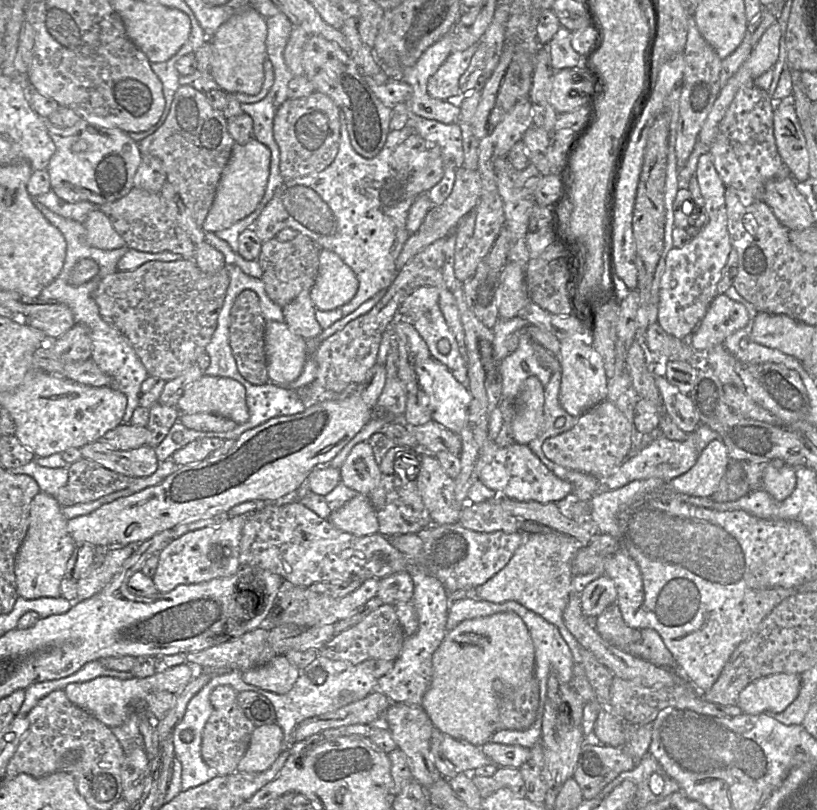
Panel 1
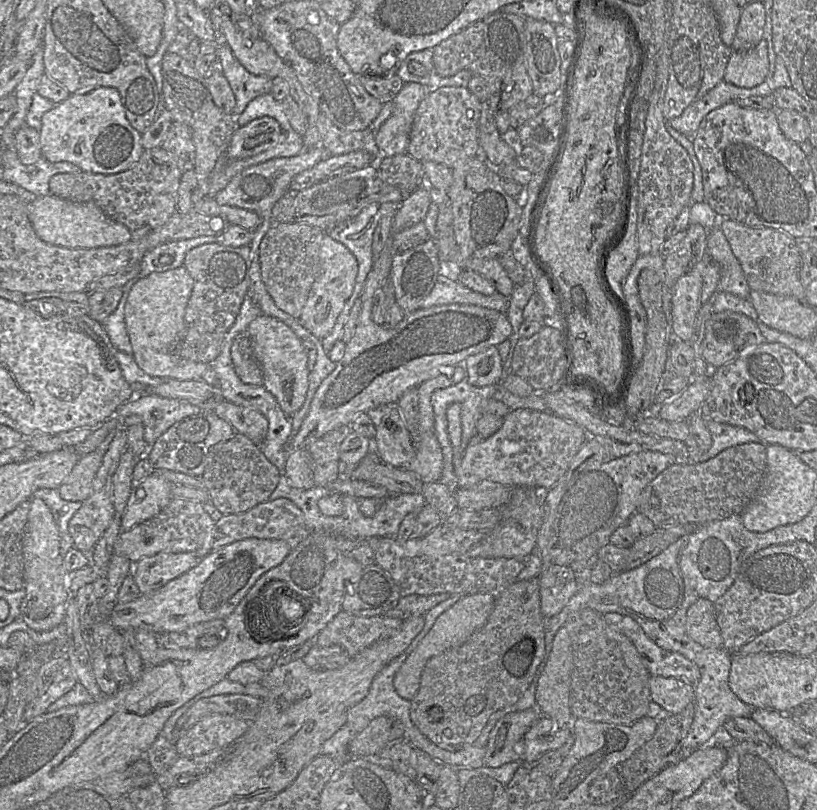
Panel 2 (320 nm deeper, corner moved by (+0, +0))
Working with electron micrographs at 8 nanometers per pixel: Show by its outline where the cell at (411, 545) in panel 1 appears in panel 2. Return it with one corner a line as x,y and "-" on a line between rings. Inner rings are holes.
284,474
280,475
275,490
269,500
287,498
291,500
303,512
305,522
313,532
331,533
354,539
367,539
371,537
396,537
400,524
404,517
411,512
418,512
425,504
425,498
421,493
390,495
381,501
381,506
371,517
364,516
358,506
357,499
349,495
341,495
344,511
340,516
326,516
318,508
320,498
331,494
332,490
327,487
315,485
311,489
299,489
290,485

